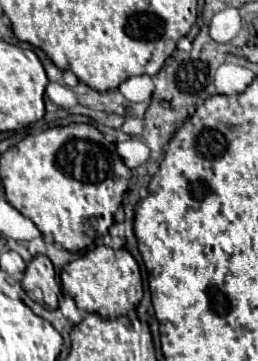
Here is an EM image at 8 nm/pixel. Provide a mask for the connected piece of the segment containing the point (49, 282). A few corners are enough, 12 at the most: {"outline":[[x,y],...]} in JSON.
{"outline":[[49,257],[29,261],[21,285],[31,299],[57,309],[61,289]]}

